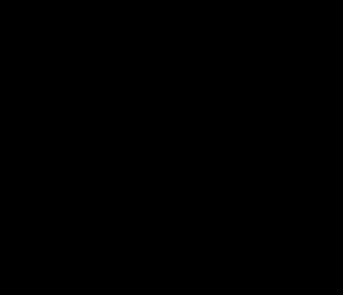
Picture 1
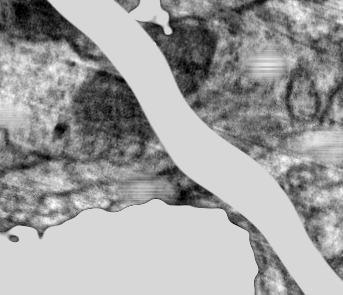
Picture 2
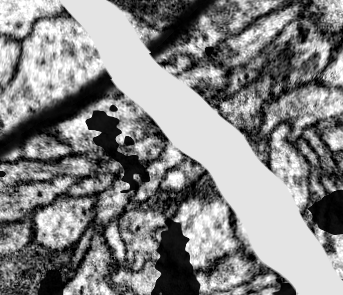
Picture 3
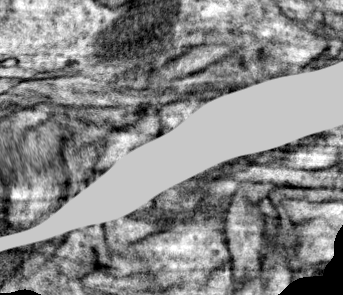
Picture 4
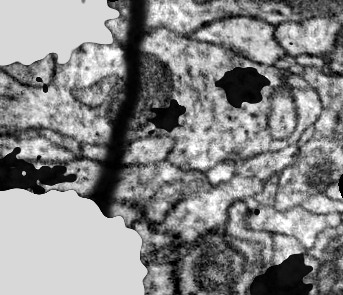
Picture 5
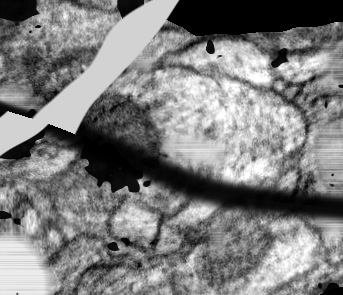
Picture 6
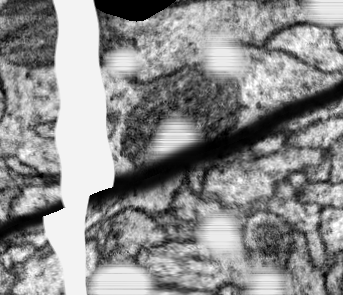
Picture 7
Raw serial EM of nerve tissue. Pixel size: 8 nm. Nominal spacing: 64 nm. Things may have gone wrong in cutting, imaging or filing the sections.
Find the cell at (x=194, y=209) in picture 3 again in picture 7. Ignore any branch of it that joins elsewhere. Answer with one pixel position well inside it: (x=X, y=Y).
(x=221, y=261)

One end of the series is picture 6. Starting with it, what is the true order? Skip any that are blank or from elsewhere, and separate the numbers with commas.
6, 5, 7, 2, 4, 3

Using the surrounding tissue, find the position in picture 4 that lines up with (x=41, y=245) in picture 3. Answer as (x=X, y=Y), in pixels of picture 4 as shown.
(x=10, y=214)

